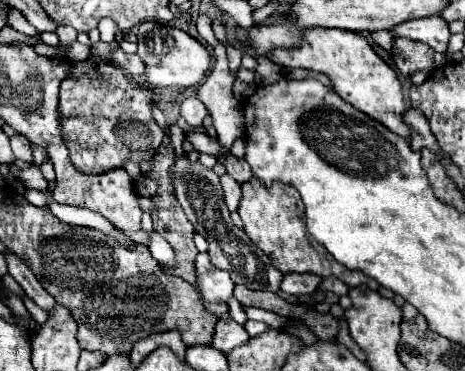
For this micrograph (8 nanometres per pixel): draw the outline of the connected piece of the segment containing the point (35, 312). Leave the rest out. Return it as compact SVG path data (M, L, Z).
M24 296L22 298L24 300L24 306L26 306L26 310L30 312L30 316L40 324L40 322L46 322L46 310L42 310L40 306L36 306L28 296Z

